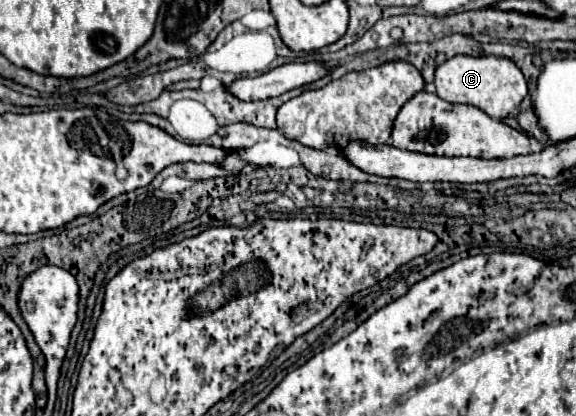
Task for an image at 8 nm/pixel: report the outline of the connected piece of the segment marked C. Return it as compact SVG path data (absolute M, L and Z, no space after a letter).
M455 55L449 61L441 63L435 71L435 85L437 95L449 103L467 103L483 109L487 115L495 119L505 119L513 113L523 97L527 95L527 83L521 69L507 57L493 57L493 55Z

